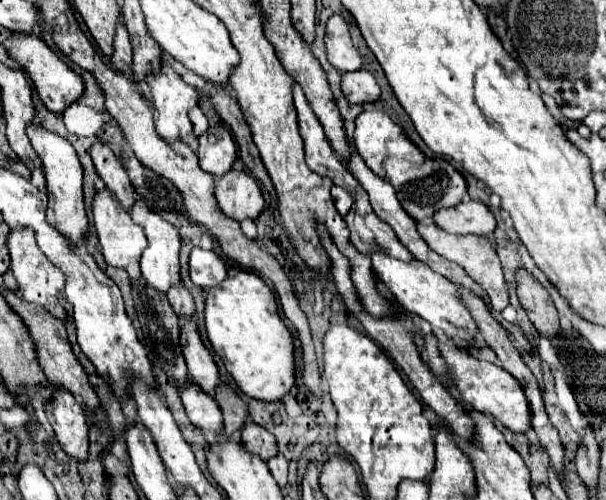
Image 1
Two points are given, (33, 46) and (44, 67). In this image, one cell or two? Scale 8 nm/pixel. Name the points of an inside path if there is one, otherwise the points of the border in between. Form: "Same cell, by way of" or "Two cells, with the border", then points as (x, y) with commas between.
Same cell, by way of (37, 58)

